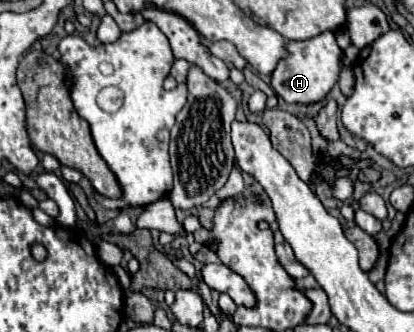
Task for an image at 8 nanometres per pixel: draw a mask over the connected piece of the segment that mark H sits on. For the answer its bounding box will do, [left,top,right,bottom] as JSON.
[272,30,342,104]

